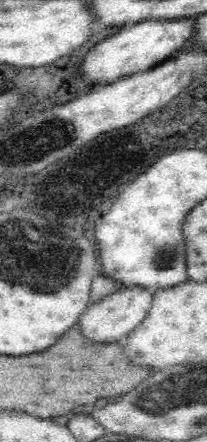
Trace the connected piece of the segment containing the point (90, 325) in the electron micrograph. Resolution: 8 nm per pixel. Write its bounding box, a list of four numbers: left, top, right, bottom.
[77,287,153,343]

